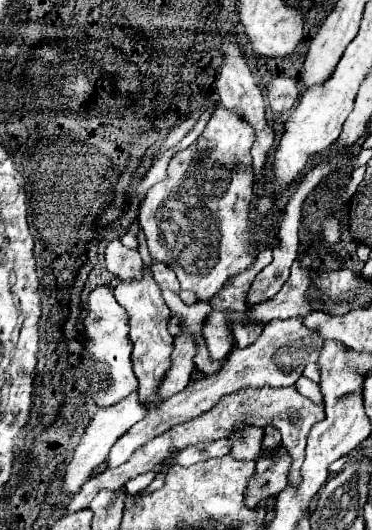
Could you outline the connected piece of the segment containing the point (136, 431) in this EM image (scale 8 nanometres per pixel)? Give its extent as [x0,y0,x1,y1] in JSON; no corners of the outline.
[108,317,324,467]

